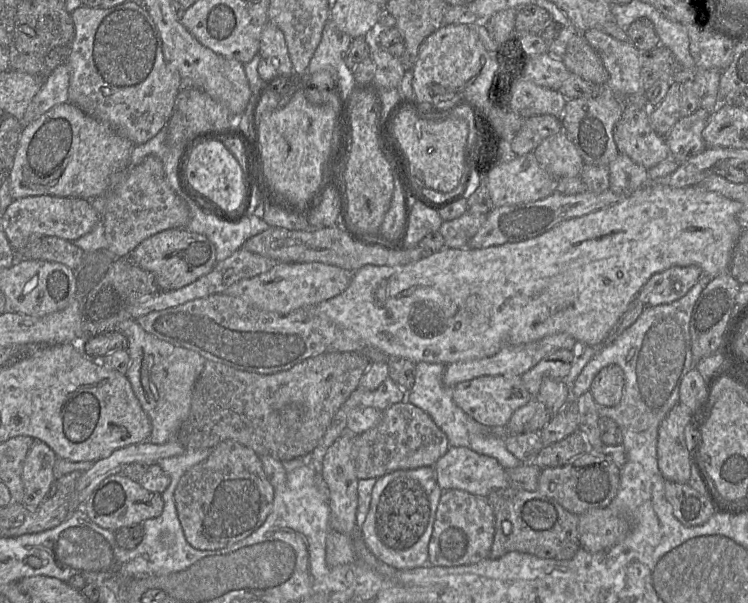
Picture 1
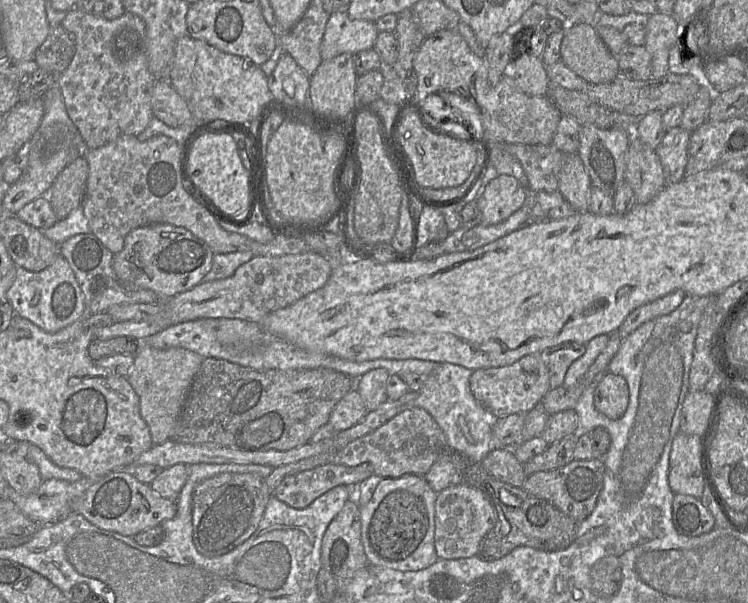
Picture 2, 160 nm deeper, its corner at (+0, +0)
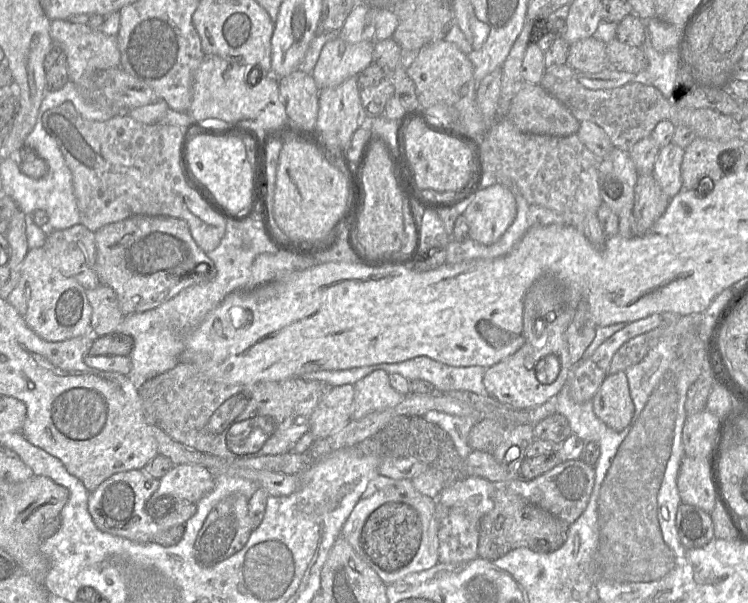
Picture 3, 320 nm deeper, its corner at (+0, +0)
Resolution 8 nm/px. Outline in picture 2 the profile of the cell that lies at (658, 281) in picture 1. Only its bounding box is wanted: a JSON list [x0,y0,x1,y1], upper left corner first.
[617,289,686,338]

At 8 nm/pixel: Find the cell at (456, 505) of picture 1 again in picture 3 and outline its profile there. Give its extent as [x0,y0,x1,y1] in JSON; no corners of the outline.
[436,476,496,522]

